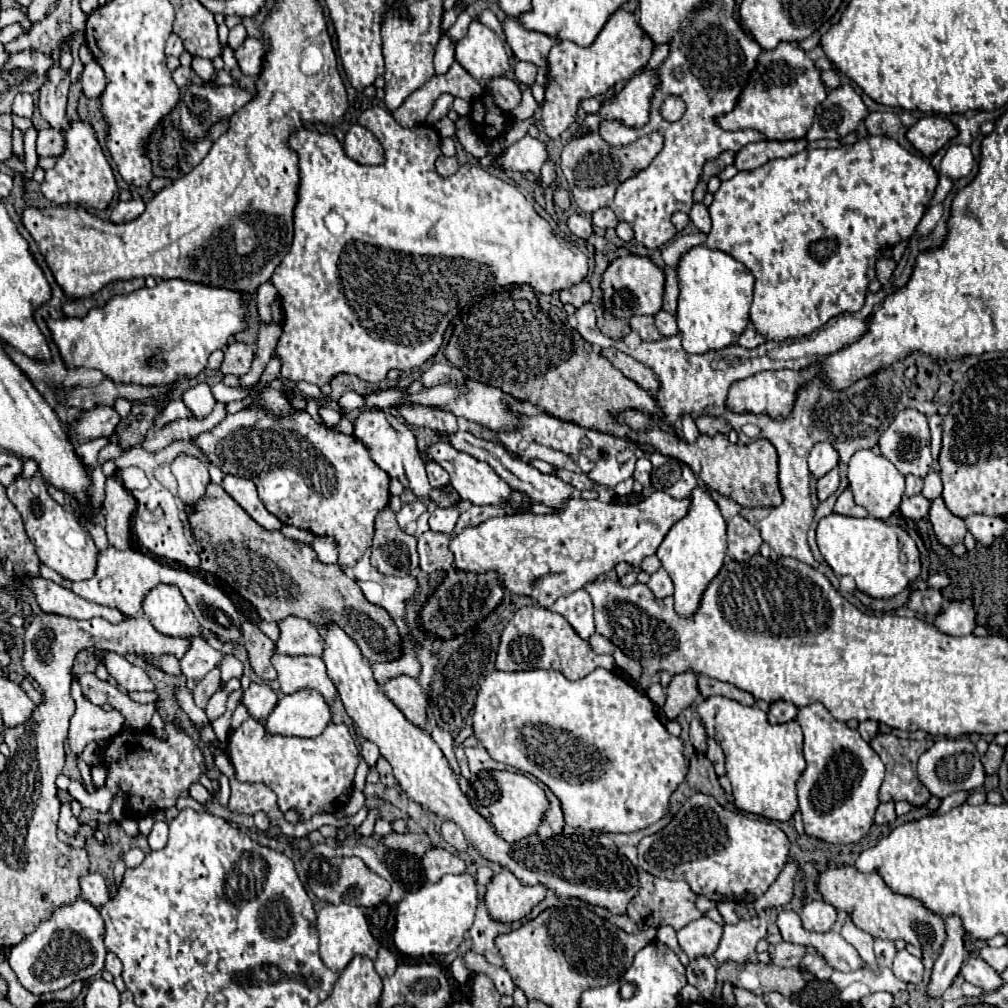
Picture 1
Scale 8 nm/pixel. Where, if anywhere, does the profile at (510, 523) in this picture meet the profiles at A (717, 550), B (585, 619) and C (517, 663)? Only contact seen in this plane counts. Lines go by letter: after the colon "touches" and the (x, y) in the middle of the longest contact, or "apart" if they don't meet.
A: touches (673, 525)
B: touches (564, 595)
C: touches (540, 605)

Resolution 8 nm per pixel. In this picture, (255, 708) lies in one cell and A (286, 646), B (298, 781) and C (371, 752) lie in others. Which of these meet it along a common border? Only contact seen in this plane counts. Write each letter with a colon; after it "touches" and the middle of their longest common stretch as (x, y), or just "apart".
A: apart
B: touches (255, 719)
C: apart

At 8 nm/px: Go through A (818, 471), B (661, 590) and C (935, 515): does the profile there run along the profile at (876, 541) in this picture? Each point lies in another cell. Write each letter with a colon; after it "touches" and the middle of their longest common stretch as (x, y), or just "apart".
A: apart
B: apart
C: apart

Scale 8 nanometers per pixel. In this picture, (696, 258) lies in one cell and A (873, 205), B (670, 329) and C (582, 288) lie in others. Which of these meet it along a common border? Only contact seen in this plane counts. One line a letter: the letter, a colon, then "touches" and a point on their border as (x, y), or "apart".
A: touches (745, 267)
B: touches (677, 323)
C: apart

